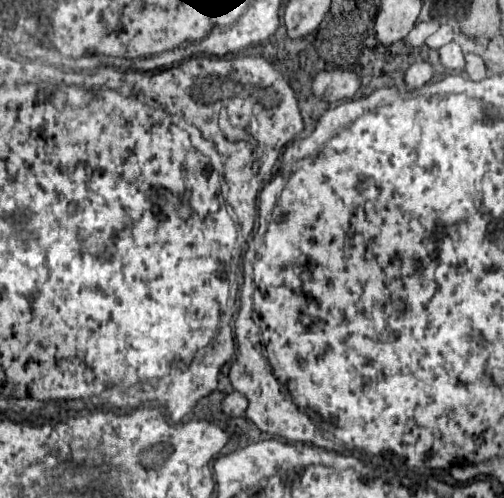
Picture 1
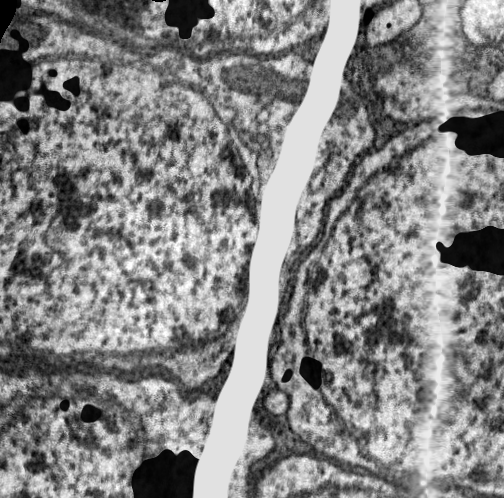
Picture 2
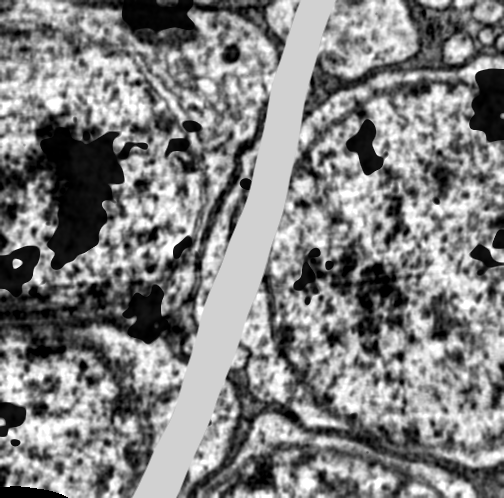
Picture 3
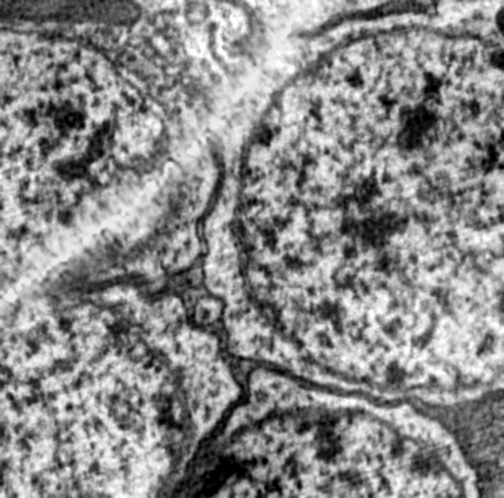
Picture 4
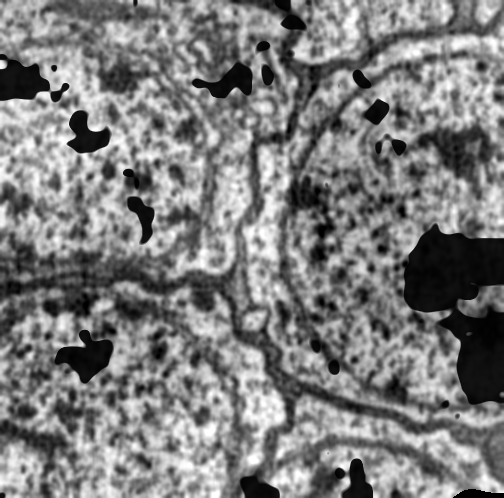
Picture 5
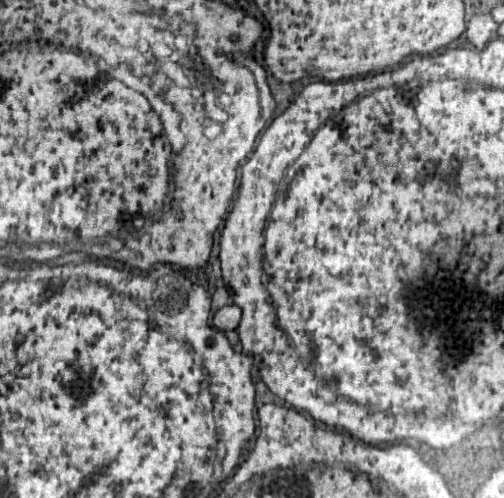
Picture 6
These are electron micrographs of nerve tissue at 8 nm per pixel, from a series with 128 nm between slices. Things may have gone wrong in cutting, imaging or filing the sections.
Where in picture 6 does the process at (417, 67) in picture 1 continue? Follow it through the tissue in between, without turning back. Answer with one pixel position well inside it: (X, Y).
(480, 30)

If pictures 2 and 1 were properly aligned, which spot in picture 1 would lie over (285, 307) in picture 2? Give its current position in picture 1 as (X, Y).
(237, 303)

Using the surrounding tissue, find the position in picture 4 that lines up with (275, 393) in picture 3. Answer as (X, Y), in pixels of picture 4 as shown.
(256, 349)

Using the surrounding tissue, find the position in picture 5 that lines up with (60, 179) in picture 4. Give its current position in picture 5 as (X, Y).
(116, 182)

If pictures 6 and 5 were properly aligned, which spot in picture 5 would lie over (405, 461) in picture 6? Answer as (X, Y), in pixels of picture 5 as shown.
(444, 446)

